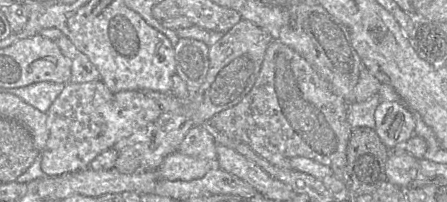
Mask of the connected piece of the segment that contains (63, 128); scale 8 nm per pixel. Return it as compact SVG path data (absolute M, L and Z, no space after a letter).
M241 19L209 47L209 68L198 92L187 100L183 100L182 107L171 113L163 113L159 104L141 91L113 93L101 80L81 84L67 83L47 112L49 136L46 146L40 153L44 175L56 177L90 168L90 163L102 152L109 149L120 152L135 144L144 146L144 153L147 153L147 157L143 159L146 159L150 170L157 170L167 155L177 151L192 127L210 122L213 116L234 106L248 94L258 77L265 51L272 40L268 32L248 20Z

